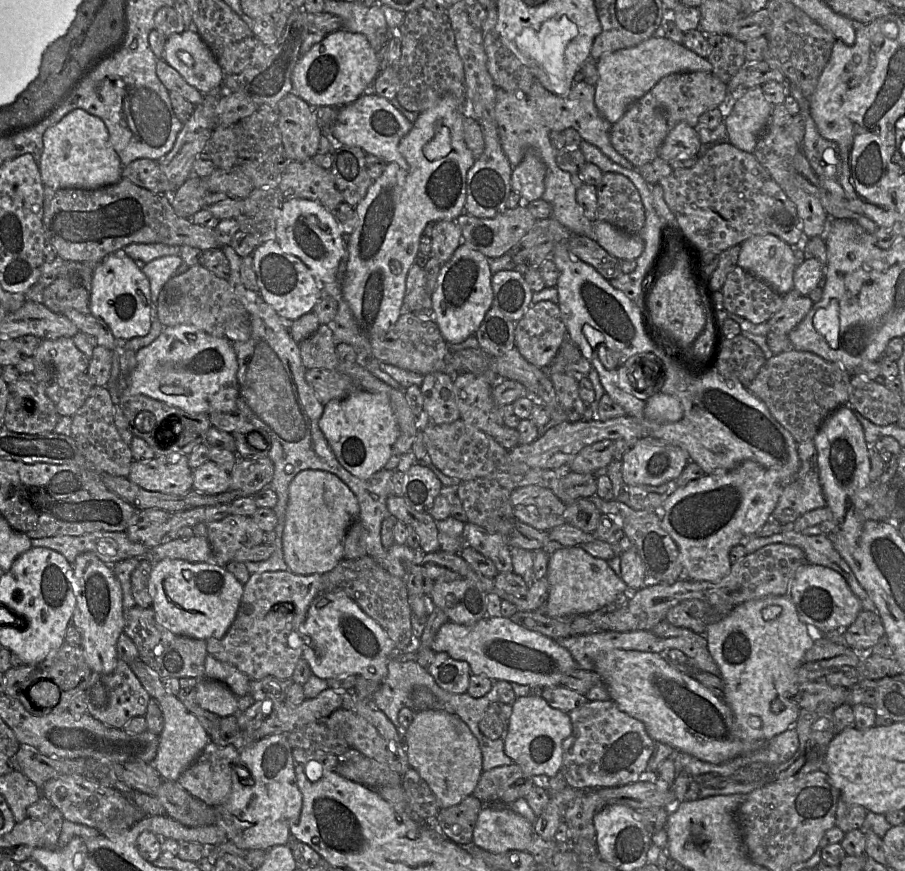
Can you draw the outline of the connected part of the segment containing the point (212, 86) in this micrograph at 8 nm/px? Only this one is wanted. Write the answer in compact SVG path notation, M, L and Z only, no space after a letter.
M189 29L166 38L162 59L204 95L220 89L226 76L207 44Z

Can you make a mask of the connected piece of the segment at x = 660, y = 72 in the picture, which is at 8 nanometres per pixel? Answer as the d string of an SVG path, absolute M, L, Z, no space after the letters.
M651 37L639 45L602 55L597 60L599 79L595 85L595 105L607 121L617 122L628 107L663 77L681 72L711 72L712 66L682 44L667 38Z

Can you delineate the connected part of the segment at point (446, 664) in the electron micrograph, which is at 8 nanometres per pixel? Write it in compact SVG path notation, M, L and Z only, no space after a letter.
M436 653L427 670L440 688L456 694L468 691L472 671L467 662L454 659L447 653Z

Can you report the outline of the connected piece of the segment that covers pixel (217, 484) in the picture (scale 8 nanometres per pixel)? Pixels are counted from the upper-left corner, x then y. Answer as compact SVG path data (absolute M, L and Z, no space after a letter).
M208 461L192 470L193 489L200 493L218 495L227 491L230 474L213 461Z

